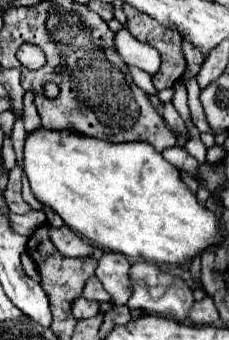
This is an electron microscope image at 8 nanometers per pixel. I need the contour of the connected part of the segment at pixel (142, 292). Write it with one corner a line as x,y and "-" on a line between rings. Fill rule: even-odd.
145,261
133,263
129,269
129,281
133,287
131,297
127,301
129,309
147,309
147,311
153,311
157,315
171,317
175,321
183,321
183,319
187,319
189,309
195,303
193,291
187,285
187,281
183,281
179,275
161,271
155,263
145,263

